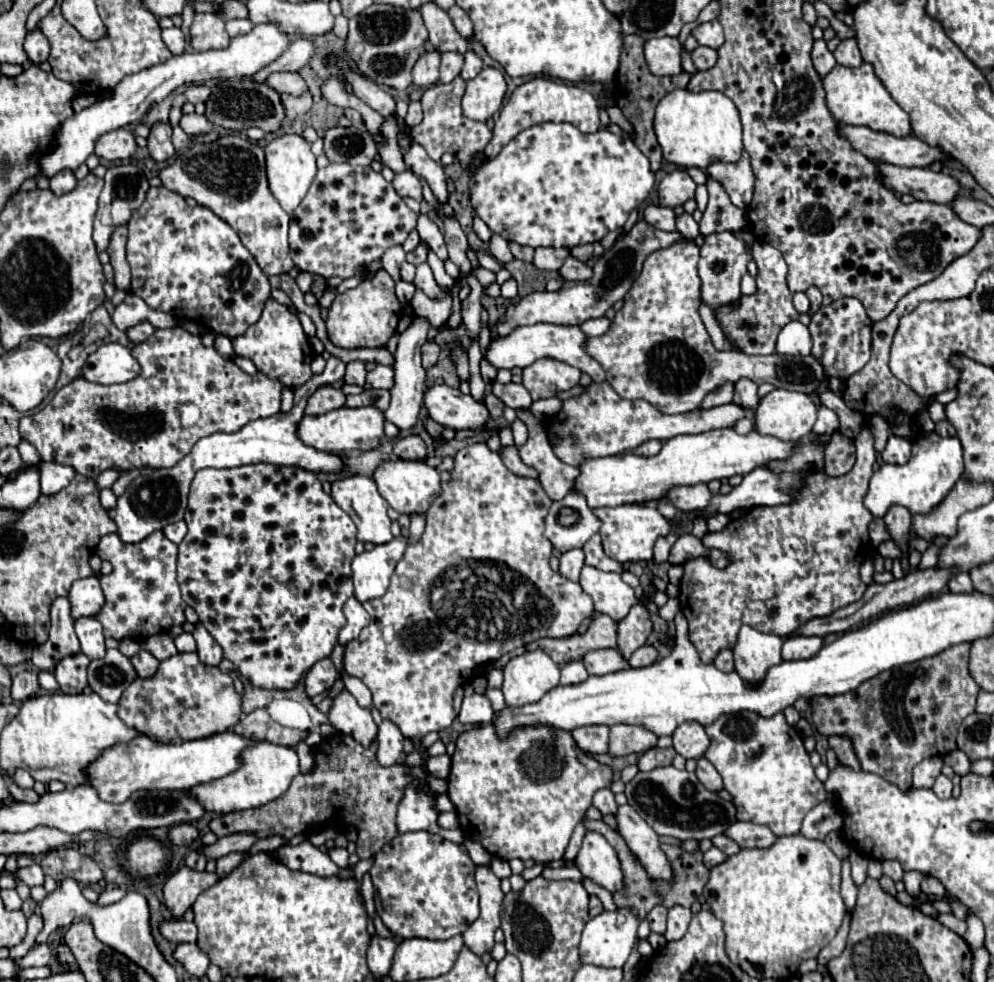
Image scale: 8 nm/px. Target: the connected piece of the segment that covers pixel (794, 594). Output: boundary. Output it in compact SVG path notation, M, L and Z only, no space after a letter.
M863 426L855 438L855 448L857 462L845 476L831 478L821 472L811 474L807 478L807 486L799 492L799 498L793 504L751 508L733 518L721 532L705 534L705 546L719 548L729 554L731 564L727 568L717 570L705 558L695 558L683 564L685 574L679 584L679 602L689 622L689 638L703 662L709 664L719 650L733 648L737 642L737 632L743 624L787 638L811 618L833 614L835 610L857 602L863 596L867 584L859 578L859 566L869 558L871 552L867 528L873 520L873 514L865 508L863 500L867 496L867 486L873 474L871 468L875 464L873 434L867 426Z

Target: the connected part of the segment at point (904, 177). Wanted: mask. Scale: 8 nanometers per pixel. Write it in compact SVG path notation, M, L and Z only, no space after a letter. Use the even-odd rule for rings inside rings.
M879 164L879 170L887 188L899 194L911 194L915 200L953 204L953 200L961 196L959 180L943 172L933 172L929 168L901 168L893 164Z

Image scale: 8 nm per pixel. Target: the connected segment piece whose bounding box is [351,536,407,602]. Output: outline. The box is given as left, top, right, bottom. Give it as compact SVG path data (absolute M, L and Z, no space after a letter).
M397 536L387 544L377 544L373 550L365 550L357 554L351 562L353 568L353 584L355 584L355 598L359 602L379 598L385 594L389 586L389 578L403 558L407 548L407 538Z

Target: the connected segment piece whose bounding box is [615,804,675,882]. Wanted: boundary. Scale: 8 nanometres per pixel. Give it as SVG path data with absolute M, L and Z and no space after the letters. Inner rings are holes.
M629 804L619 806L619 812L615 818L617 818L619 834L625 838L631 852L639 858L649 878L657 882L673 882L675 878L673 866L667 854L663 854L657 840L659 836L655 834L655 830Z

